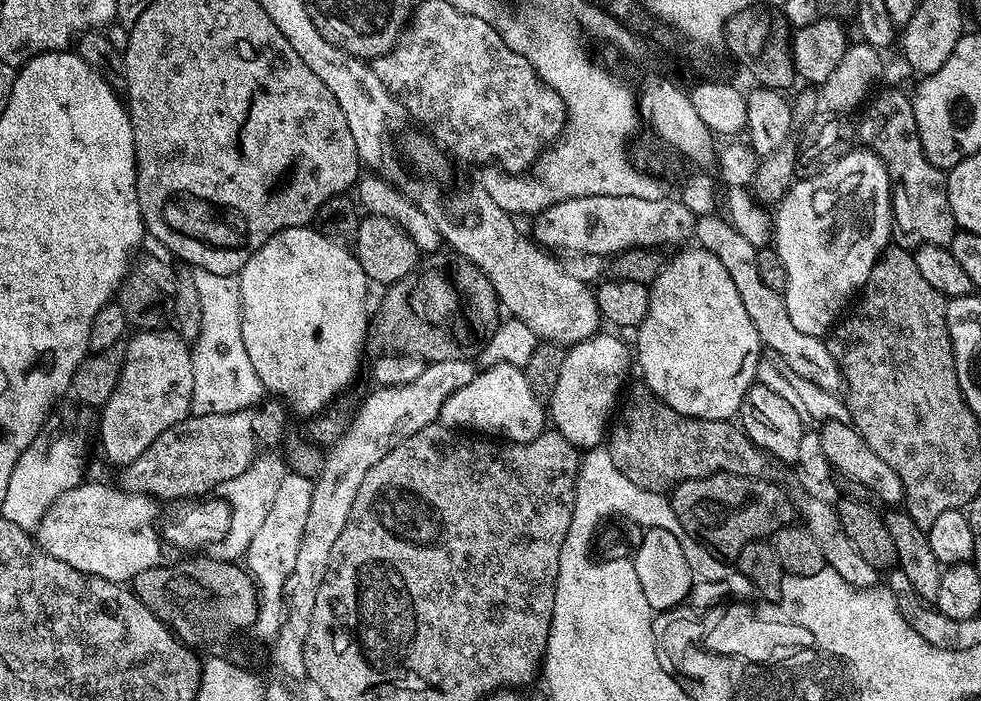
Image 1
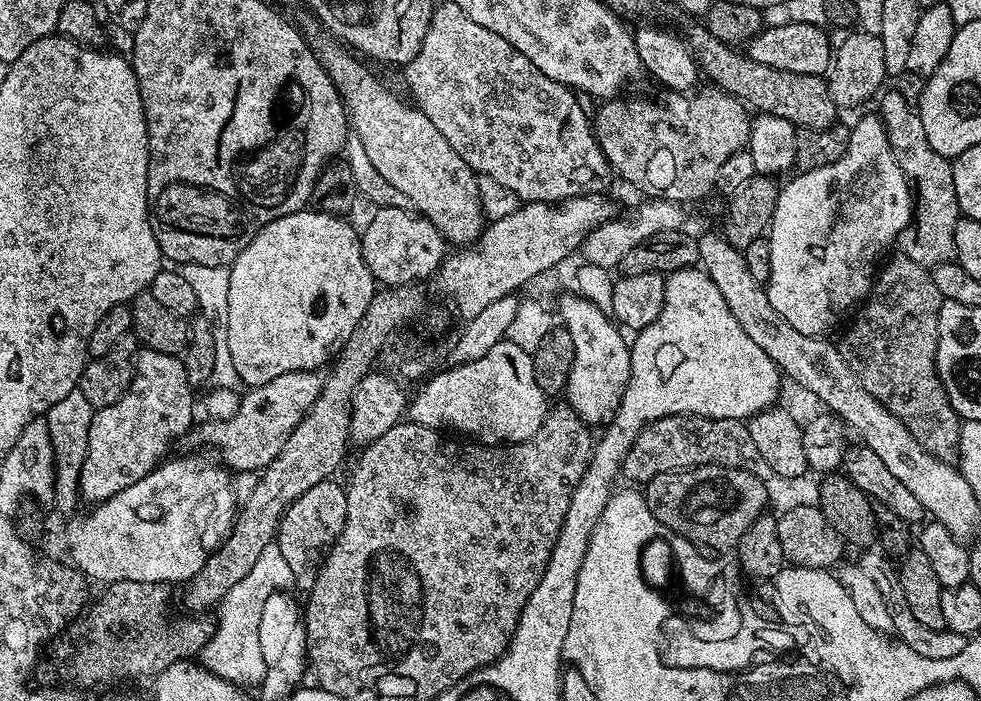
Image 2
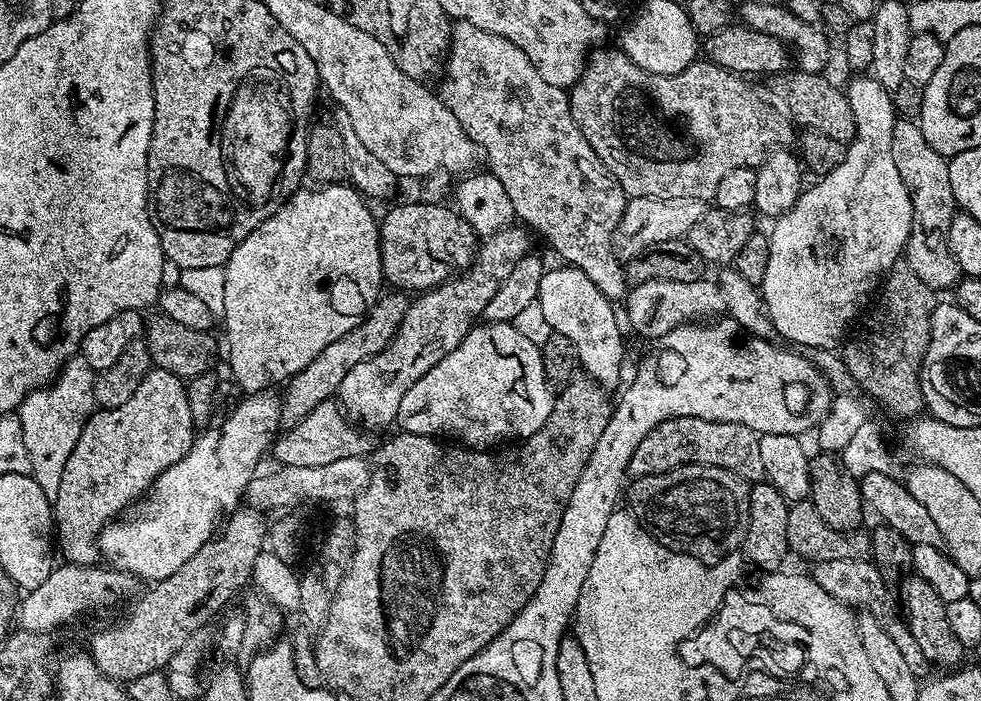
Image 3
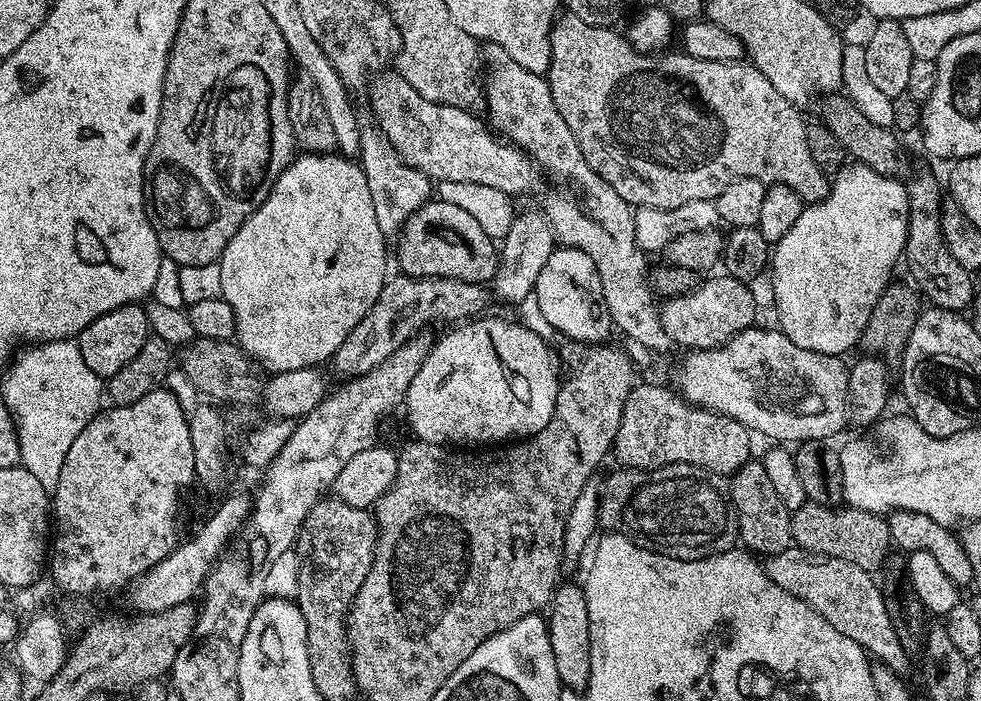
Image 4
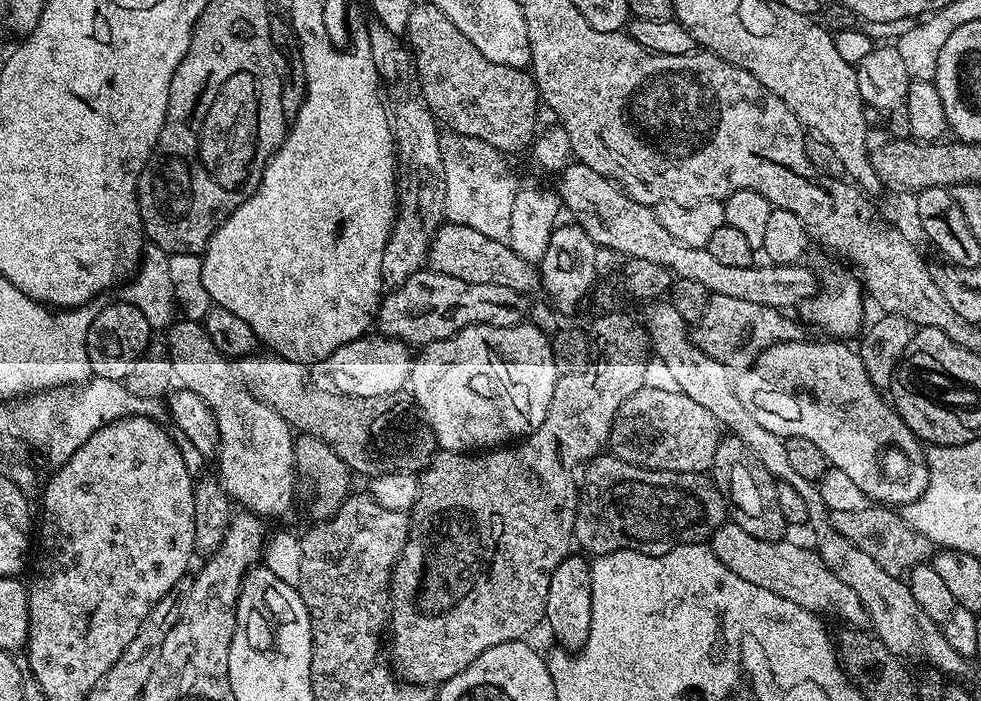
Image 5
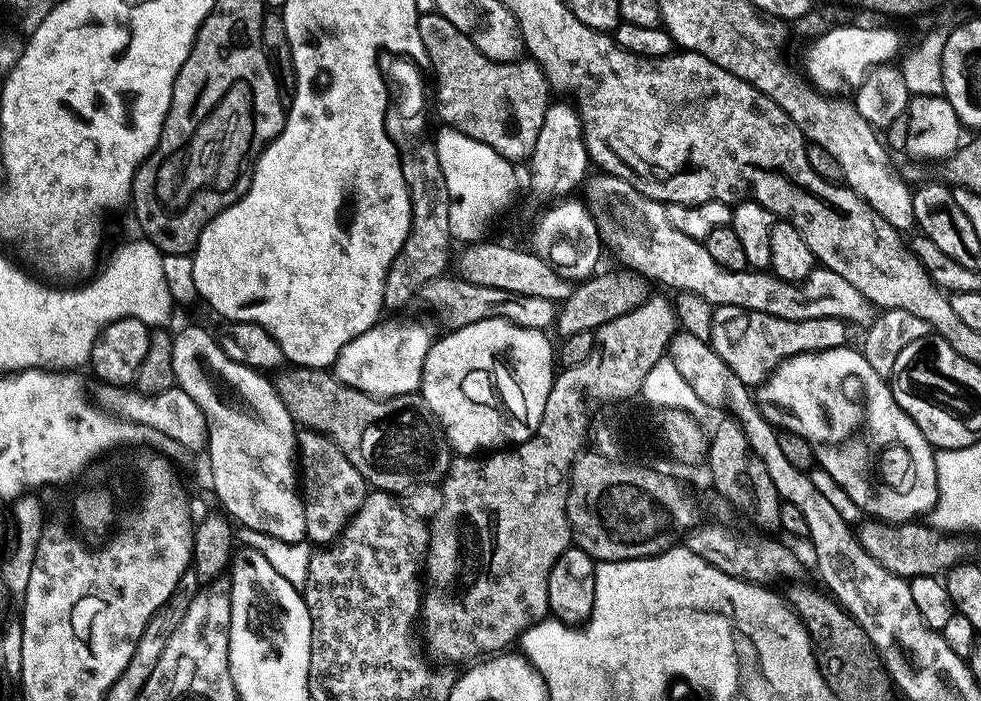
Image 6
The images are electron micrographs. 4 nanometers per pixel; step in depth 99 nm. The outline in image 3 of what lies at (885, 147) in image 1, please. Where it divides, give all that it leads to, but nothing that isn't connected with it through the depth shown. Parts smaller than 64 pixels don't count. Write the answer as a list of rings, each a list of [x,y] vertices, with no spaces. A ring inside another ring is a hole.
[[[897,119],[894,126],[894,138],[890,142],[890,150],[894,154],[894,166],[898,166],[898,174],[902,174],[902,182],[908,187],[912,203],[912,229],[904,247],[903,263],[907,264],[926,286],[934,290],[940,288],[955,289],[962,273],[958,262],[954,262],[954,254],[950,254],[950,222],[957,214],[954,190],[950,187],[950,170],[948,160],[926,142],[926,134],[922,134],[919,123],[915,119]]]

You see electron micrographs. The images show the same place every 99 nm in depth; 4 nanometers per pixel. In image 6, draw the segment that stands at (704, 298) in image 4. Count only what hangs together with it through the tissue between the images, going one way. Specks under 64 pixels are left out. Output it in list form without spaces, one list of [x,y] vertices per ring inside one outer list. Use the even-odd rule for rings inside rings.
[[[738,306],[713,307],[710,343],[714,351],[730,366],[730,370],[743,384],[759,386],[775,372],[784,360],[807,352],[821,352],[842,348],[849,343],[849,325],[838,318],[806,318],[805,320],[779,320],[761,312],[747,312]]]

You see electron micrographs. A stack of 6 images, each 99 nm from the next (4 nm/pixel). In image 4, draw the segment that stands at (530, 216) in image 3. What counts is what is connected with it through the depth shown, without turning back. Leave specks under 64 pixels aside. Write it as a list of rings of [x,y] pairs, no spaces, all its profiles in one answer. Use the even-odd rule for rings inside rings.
[[[488,44],[484,50],[484,64],[486,75],[484,78],[484,102],[488,104],[487,121],[491,129],[506,139],[509,143],[523,149],[528,156],[532,157],[541,171],[547,177],[552,177],[569,184],[576,190],[580,190],[584,195],[585,204],[578,206],[575,198],[570,194],[564,194],[556,199],[552,209],[547,209],[546,215],[551,222],[552,232],[556,236],[559,247],[582,250],[590,254],[590,262],[600,275],[602,282],[602,298],[606,302],[606,310],[610,314],[613,325],[620,328],[628,335],[631,342],[642,342],[649,352],[659,354],[670,348],[670,341],[666,330],[660,321],[660,309],[657,297],[654,295],[649,284],[650,264],[647,264],[645,252],[636,245],[636,235],[634,234],[634,208],[601,178],[599,174],[588,165],[588,157],[582,154],[581,147],[578,146],[577,139],[563,121],[558,108],[554,105],[554,98],[550,92],[547,79],[540,74],[528,72],[519,66],[508,53],[500,46]]]

